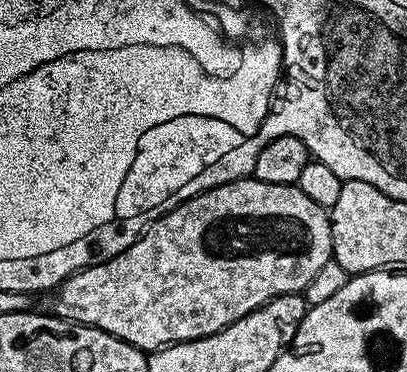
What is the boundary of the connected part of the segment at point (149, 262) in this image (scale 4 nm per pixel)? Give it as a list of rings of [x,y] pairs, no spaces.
[[[255,178],[232,180],[229,184],[208,188],[205,192],[191,196],[186,202],[182,202],[178,207],[170,209],[164,216],[152,221],[130,247],[122,250],[122,254],[101,264],[82,268],[79,272],[72,273],[63,284],[55,289],[56,308],[54,308],[54,312],[64,320],[73,320],[75,324],[89,324],[92,328],[125,340],[127,344],[140,349],[145,354],[151,354],[160,351],[161,348],[169,348],[171,344],[206,338],[210,334],[238,322],[246,314],[258,310],[274,298],[295,292],[303,293],[304,288],[310,286],[310,278],[314,278],[314,274],[318,274],[318,270],[322,270],[322,266],[326,266],[326,262],[331,259],[332,221],[329,213],[322,206],[318,206],[318,202],[310,202],[310,198],[306,198],[306,194],[302,194],[300,187],[294,184],[271,184]]]

